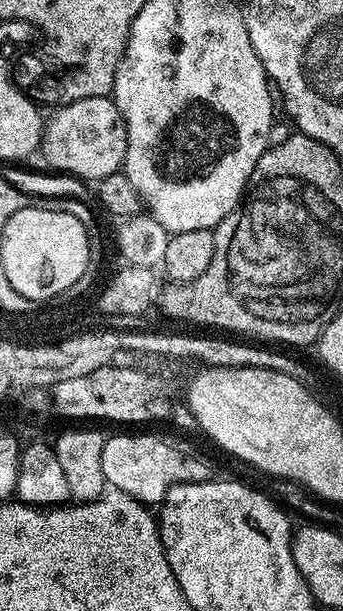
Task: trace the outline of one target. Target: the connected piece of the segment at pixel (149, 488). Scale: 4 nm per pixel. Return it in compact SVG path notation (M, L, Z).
M106 436L104 478L115 492L124 492L147 506L161 505L168 490L177 484L199 484L211 479L210 468L198 456L173 448L158 436Z

